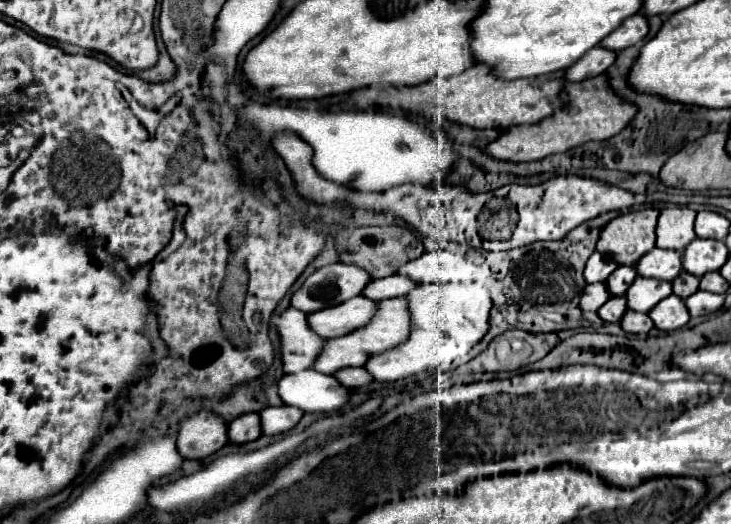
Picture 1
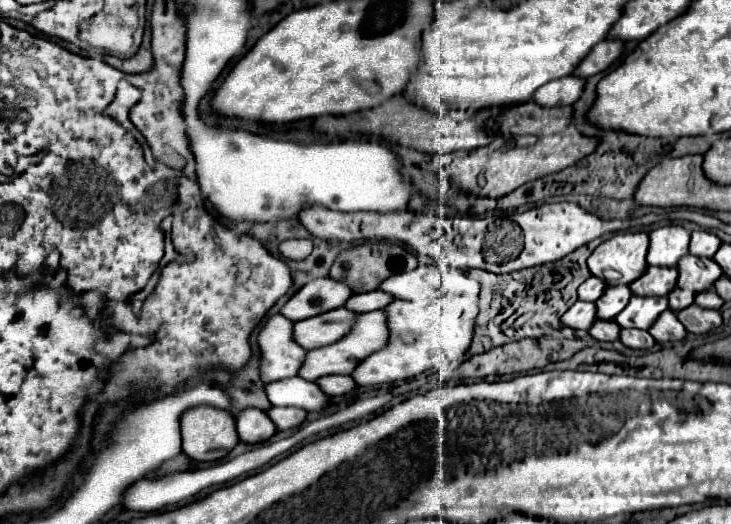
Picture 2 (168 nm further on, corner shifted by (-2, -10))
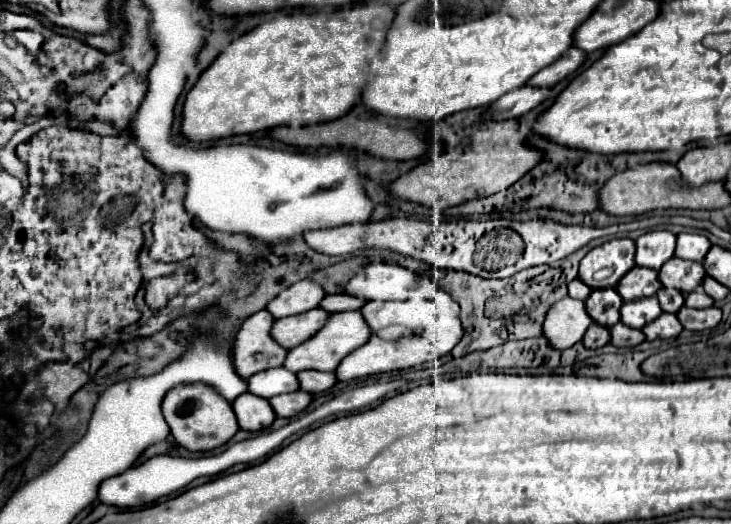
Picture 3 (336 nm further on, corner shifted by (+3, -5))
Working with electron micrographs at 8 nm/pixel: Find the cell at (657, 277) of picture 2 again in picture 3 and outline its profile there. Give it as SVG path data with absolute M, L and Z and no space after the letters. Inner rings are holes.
M633 267L617 283L617 293L623 297L623 301L653 297L659 289L661 281L657 279L657 271L649 271L647 267Z

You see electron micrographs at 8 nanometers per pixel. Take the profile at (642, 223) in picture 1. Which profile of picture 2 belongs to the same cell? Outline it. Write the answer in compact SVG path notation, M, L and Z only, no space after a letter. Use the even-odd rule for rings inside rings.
M620 232L592 252L588 268L594 276L602 276L604 270L614 268L622 274L622 282L630 284L648 268L648 246L650 238L646 232Z

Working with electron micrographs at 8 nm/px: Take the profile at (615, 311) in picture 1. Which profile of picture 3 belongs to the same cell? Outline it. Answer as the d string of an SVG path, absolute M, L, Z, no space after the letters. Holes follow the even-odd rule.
M593 323L593 325L589 327L589 331L585 333L585 337L583 337L583 345L585 345L587 349L599 349L599 347L607 345L609 339L611 339L609 329Z

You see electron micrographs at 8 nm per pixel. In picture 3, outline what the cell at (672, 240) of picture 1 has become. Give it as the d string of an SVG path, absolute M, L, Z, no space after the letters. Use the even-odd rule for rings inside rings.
M655 229L643 233L637 241L637 253L635 253L635 265L637 267L649 267L649 269L661 269L661 265L673 257L675 251L675 235L665 229Z

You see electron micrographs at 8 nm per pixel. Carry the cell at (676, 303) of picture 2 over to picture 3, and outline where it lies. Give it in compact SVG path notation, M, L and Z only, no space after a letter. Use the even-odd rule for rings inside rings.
M663 287L657 293L657 299L659 299L661 309L665 313L677 313L683 307L683 301L685 301L685 297L679 291L673 291L673 289L667 289L667 287Z

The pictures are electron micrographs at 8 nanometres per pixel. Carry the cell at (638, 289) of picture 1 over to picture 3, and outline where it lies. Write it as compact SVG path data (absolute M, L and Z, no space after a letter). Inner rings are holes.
M657 297L653 299L637 299L633 303L623 303L621 307L621 323L633 327L633 329L641 329L647 323L655 321L661 315L661 307L657 303Z

